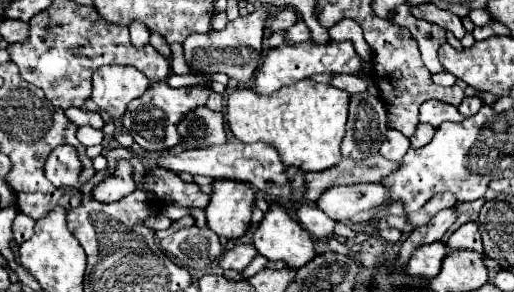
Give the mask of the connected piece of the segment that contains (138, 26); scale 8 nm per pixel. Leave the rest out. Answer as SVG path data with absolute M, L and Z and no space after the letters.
M134 20L129 26L130 39L135 47L142 47L149 43L151 32L145 24L139 20Z

